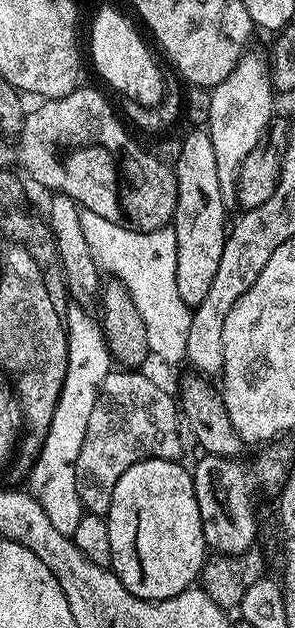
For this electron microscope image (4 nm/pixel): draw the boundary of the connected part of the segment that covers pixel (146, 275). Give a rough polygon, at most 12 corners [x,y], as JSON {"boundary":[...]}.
{"boundary":[[86,209],[98,271],[139,312],[165,310],[165,350],[187,348],[194,311],[175,284],[172,225],[131,230]]}

